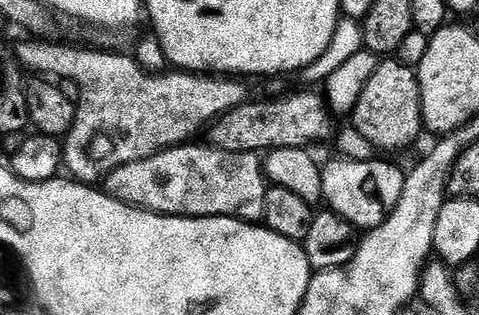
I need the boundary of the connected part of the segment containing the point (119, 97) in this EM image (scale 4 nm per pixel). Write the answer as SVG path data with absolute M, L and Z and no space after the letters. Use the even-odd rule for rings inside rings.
M115 53L107 54L107 62L105 62L105 99L101 99L100 105L91 105L87 101L79 100L77 105L77 116L75 117L75 121L73 122L73 128L69 130L69 134L64 136L63 139L63 167L66 172L76 182L83 183L86 185L97 185L100 184L108 175L111 173L115 173L115 169L119 169L123 165L131 165L131 161L143 161L147 157L155 157L160 151L168 151L171 147L180 147L182 145L188 144L190 141L196 140L193 139L197 134L200 133L201 130L204 129L205 126L208 125L212 119L217 119L222 115L222 119L218 121L217 124L213 127L213 139L211 139L212 146L218 147L219 149L223 149L227 153L251 153L252 151L256 151L258 153L268 153L273 150L275 147L303 147L306 149L312 148L312 143L325 143L329 138L334 138L335 135L335 127L333 131L333 118L335 118L334 112L331 110L326 96L324 94L316 95L313 91L293 91L290 95L281 95L278 99L269 99L266 103L255 103L255 101L248 101L242 104L241 107L233 108L228 111L228 102L231 100L232 96L227 94L227 83L219 83L218 75L208 75L205 73L173 73L177 75L169 75L170 73L150 73L142 69L138 63L136 58L130 57L129 59L125 55L115 55ZM107 129L125 129L125 131L131 131L131 143L115 143L115 149L117 149L117 159L111 163L111 159L113 157L109 157L107 159L107 155L109 155L109 149L101 149L101 147L95 147L95 149L91 149L89 145L89 141L91 141L91 137L95 135L95 137L99 137L97 133L101 133L101 131L107 131ZM91 157L103 157L101 161L109 161L109 167L105 165L105 163L91 163Z

